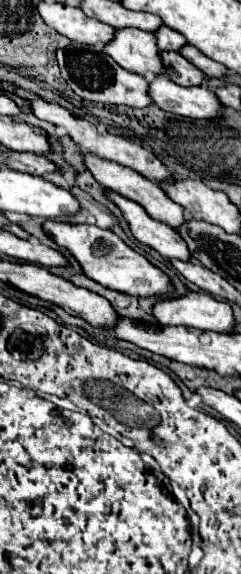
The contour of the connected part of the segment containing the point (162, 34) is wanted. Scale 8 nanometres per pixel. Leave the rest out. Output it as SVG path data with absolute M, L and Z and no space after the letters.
M160 26L154 32L154 36L156 36L156 44L160 50L180 50L180 46L186 44L186 38L182 38L182 34L174 32L168 26Z

